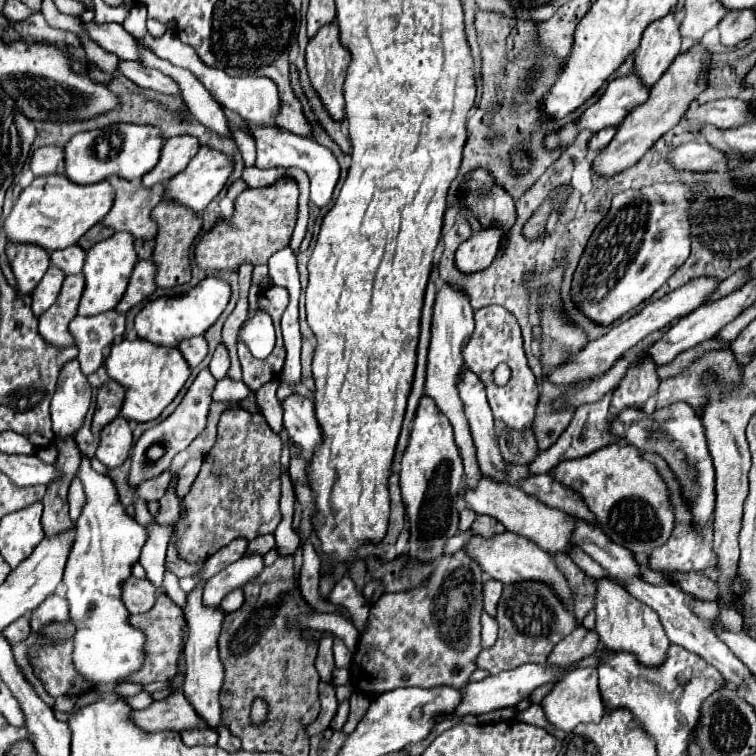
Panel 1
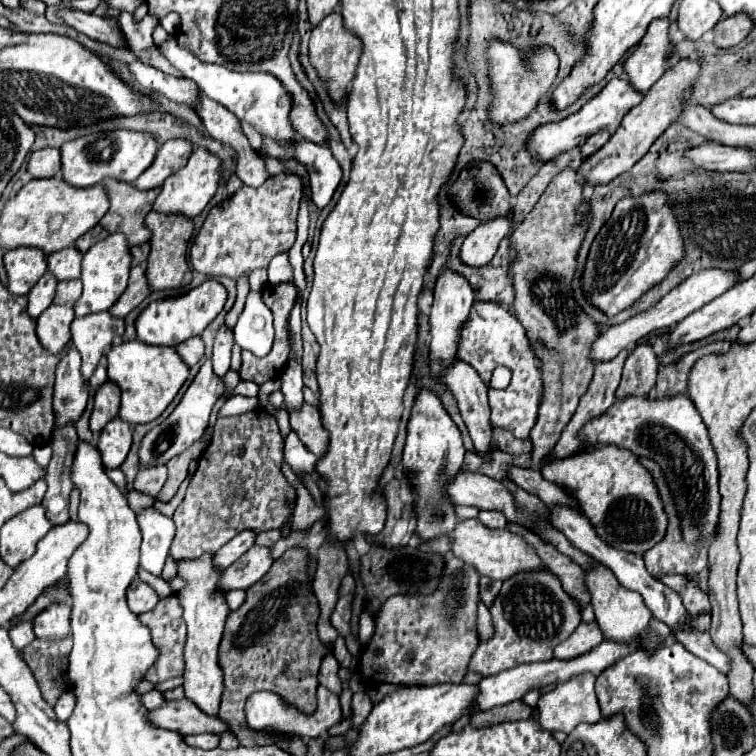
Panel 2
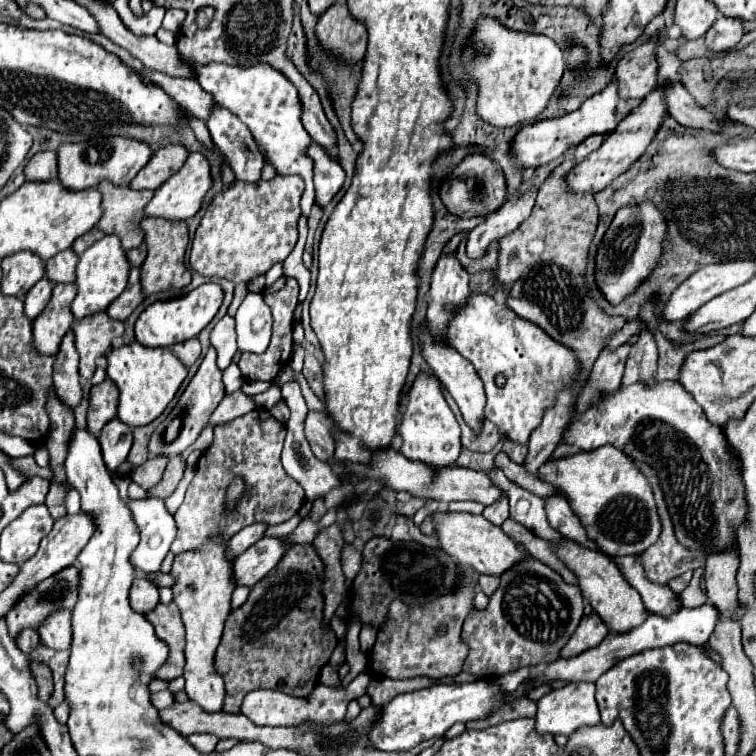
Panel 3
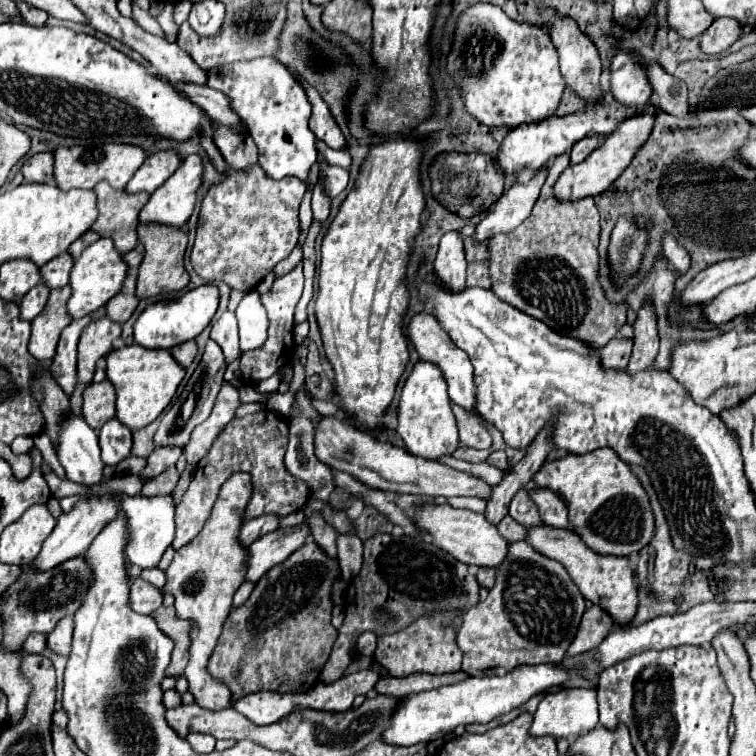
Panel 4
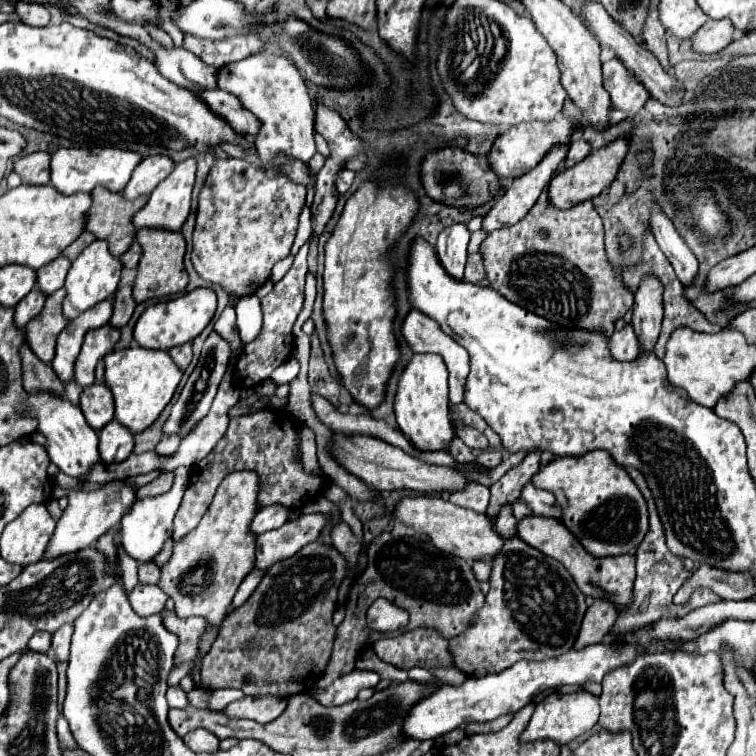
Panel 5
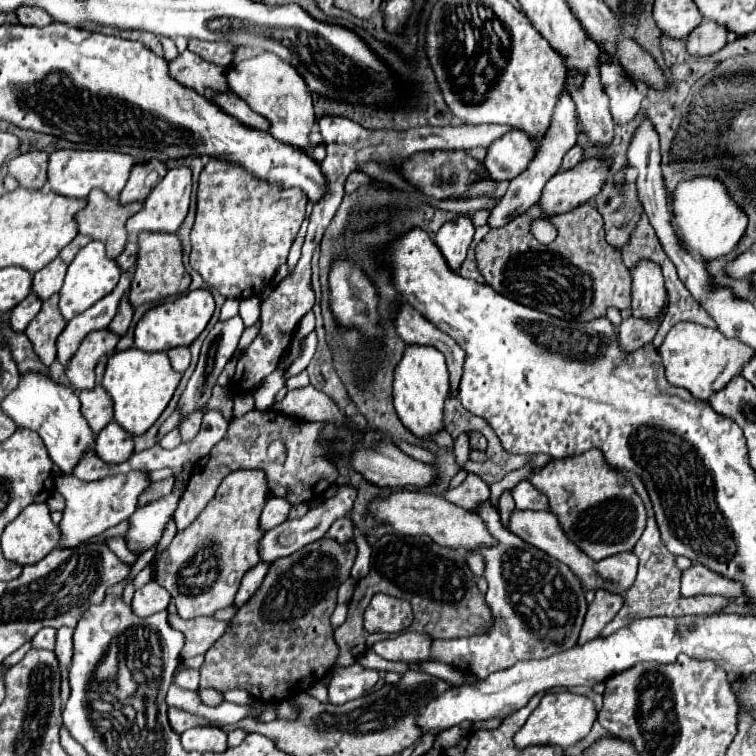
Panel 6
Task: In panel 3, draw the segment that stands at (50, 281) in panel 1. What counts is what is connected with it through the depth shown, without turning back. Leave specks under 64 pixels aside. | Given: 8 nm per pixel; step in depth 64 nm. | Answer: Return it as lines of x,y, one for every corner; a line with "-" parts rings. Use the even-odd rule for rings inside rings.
42,278
24,298
24,314
26,314
26,318
34,320
46,308
50,296
52,296
52,282

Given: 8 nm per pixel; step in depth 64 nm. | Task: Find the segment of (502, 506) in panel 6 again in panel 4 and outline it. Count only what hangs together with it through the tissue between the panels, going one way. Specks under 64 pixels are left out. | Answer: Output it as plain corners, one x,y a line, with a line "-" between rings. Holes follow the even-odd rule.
510,514
504,516
496,528
500,530
500,534
502,534
508,542
518,542
518,540
524,540
524,538
526,538
524,528
522,528

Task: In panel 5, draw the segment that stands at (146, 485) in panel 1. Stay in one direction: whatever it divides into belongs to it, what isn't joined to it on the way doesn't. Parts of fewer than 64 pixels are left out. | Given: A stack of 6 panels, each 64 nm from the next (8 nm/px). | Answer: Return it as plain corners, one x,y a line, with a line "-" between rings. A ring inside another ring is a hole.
174,434
174,436
164,436
164,438
158,442
156,452
158,452
158,454
164,454
164,456
174,454
176,448
178,448
178,444
180,444
180,436
178,436
178,434

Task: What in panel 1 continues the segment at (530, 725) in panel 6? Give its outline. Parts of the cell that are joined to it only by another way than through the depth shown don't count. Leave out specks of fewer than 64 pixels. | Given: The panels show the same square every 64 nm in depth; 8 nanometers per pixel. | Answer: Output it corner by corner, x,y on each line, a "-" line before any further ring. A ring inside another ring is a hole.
580,668
570,672
562,682
558,682
552,692
540,702
546,720
564,732
572,732
580,722
600,722
604,716
602,698
598,692
598,672
594,668

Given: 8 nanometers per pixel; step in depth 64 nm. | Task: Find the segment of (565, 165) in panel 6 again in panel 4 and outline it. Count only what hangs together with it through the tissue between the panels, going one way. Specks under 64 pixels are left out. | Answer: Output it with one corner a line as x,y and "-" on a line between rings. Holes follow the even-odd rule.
586,136
582,138
580,142
576,142
576,146
572,146
572,152
570,152
570,162
572,164
578,164
582,162
592,150
598,148
598,136

